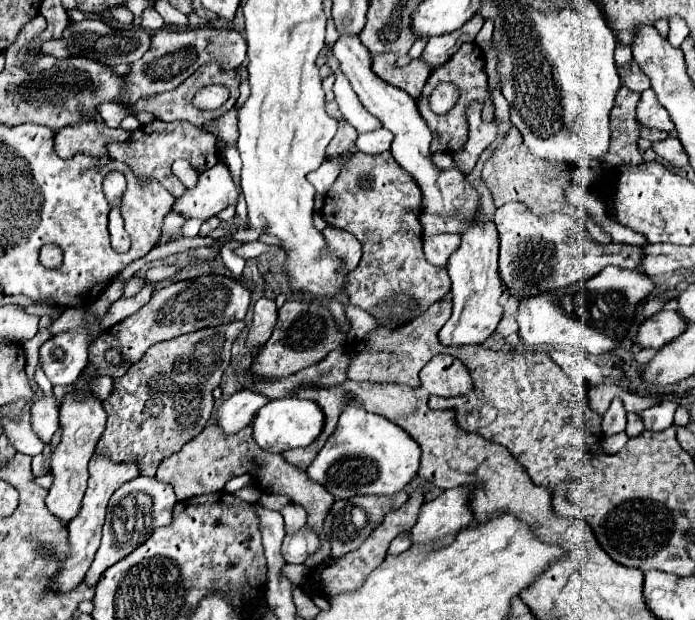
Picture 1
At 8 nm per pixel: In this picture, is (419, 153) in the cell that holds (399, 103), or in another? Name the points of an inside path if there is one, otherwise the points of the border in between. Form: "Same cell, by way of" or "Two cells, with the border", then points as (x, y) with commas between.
Same cell, by way of (417, 154)

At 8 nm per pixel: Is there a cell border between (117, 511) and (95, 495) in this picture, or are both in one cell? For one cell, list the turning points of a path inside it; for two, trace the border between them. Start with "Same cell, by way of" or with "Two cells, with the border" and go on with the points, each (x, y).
Two cells, with the border (82, 582), (100, 547), (102, 528), (105, 524), (109, 499), (122, 484), (128, 483), (139, 476)

